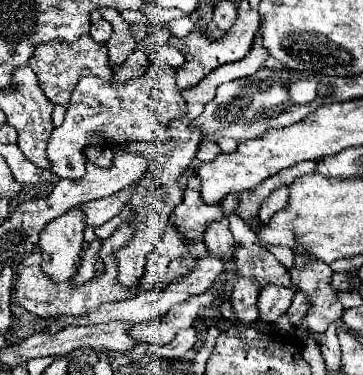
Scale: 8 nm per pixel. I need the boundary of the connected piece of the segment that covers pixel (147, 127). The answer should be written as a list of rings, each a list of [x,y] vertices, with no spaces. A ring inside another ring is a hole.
[[[147,63],[143,69],[141,77],[129,79],[123,85],[115,85],[115,81],[103,81],[99,77],[83,77],[79,79],[77,87],[71,93],[71,101],[67,107],[65,123],[61,127],[55,127],[49,145],[47,145],[47,157],[51,161],[51,171],[57,177],[67,177],[67,179],[77,179],[85,174],[86,159],[83,149],[87,145],[99,145],[99,147],[117,147],[121,143],[131,143],[131,141],[159,141],[165,143],[169,141],[169,123],[175,119],[185,117],[185,99],[181,95],[183,91],[177,87],[177,67],[171,65],[157,65],[157,63]]]

